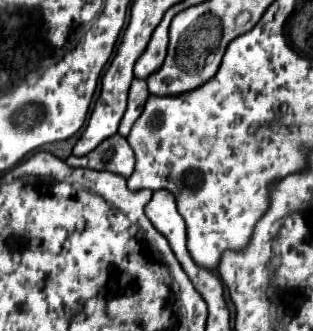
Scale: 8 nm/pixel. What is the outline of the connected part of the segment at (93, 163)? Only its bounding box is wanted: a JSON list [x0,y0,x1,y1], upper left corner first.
[66,135,134,179]

